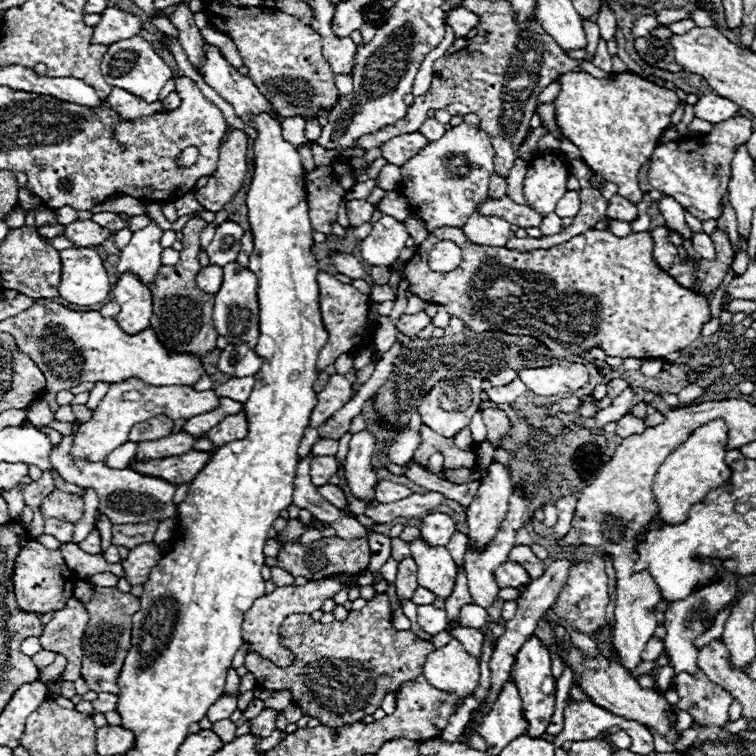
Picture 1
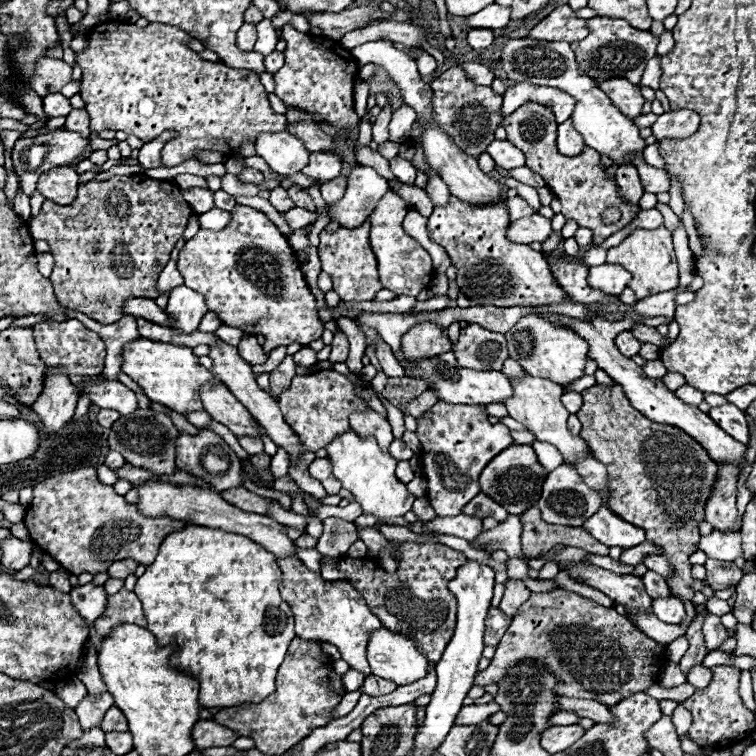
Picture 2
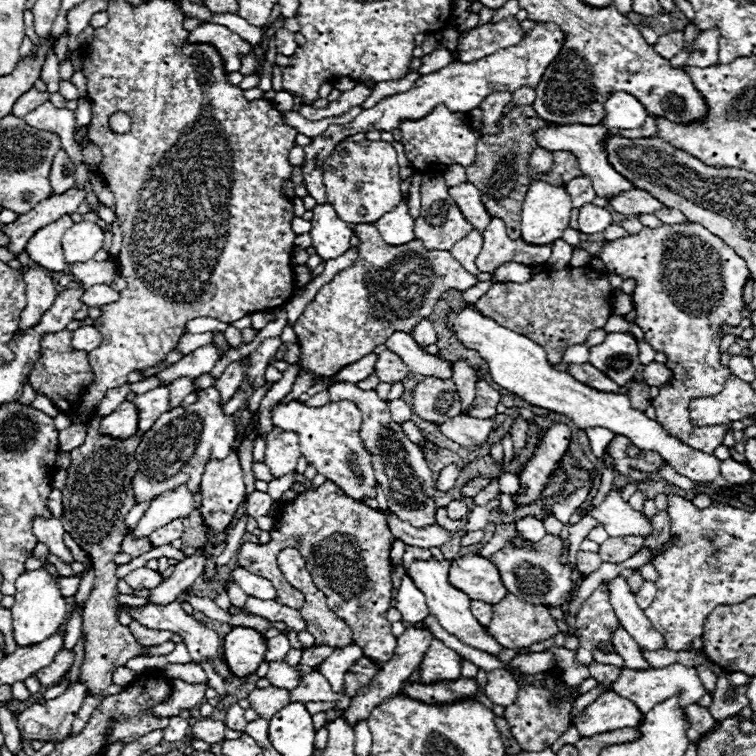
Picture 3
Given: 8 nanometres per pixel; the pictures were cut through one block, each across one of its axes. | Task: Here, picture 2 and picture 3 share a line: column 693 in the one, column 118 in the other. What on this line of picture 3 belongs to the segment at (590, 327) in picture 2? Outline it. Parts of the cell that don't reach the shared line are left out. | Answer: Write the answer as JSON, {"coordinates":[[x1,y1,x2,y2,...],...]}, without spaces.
{"coordinates":[[122,402,112,414,100,420,100,432,114,438,128,438,138,430,138,408,134,402]]}

